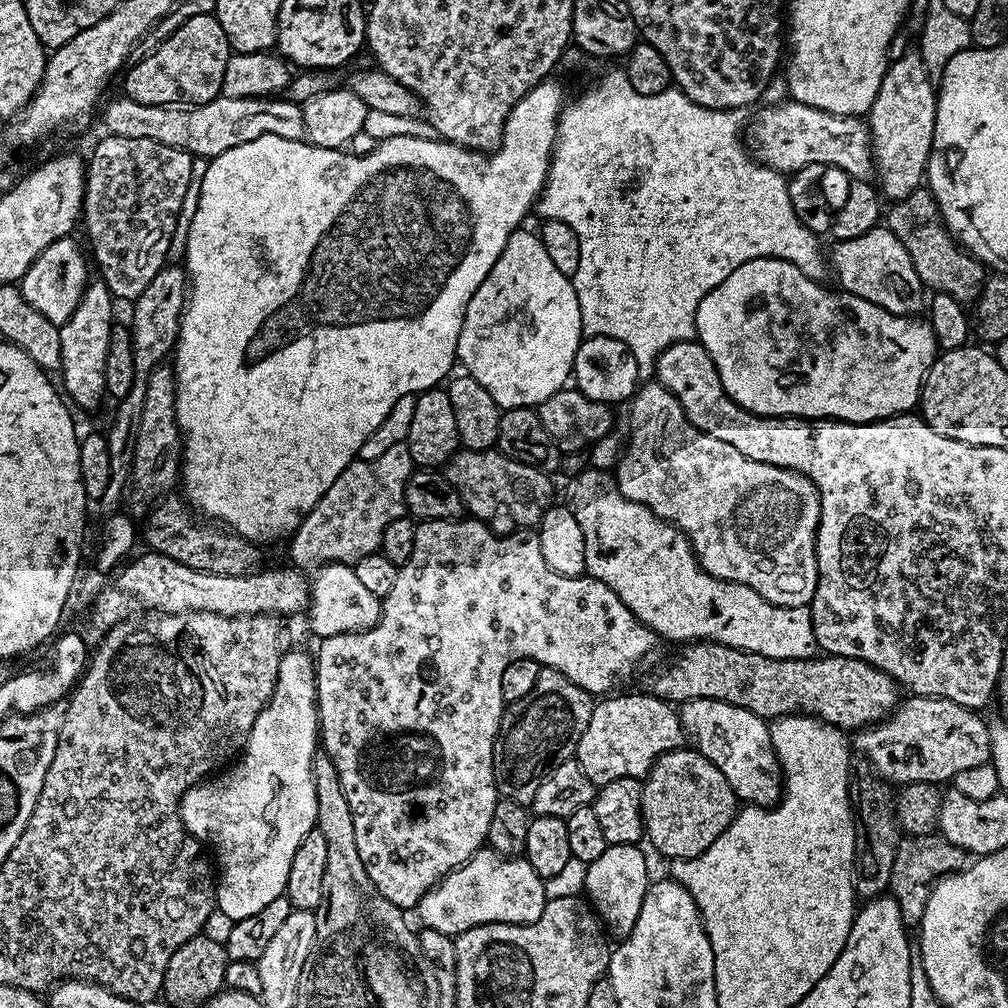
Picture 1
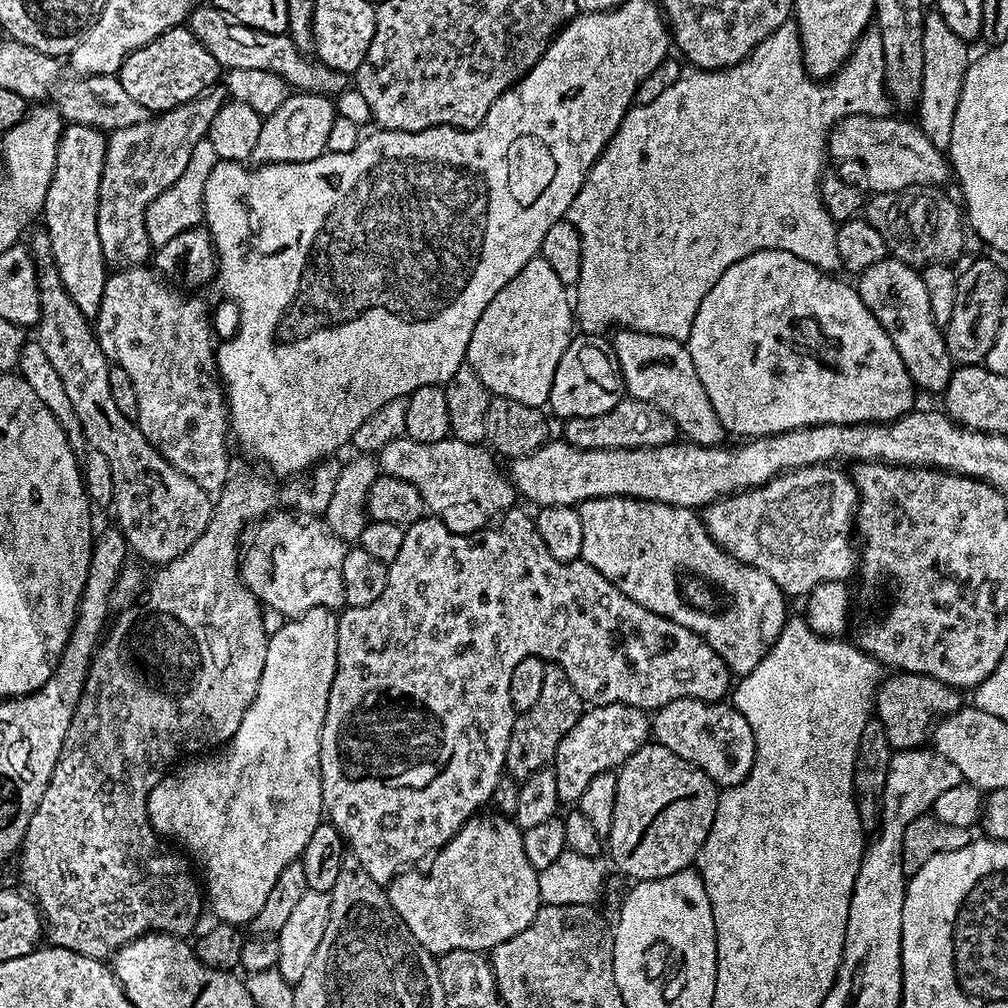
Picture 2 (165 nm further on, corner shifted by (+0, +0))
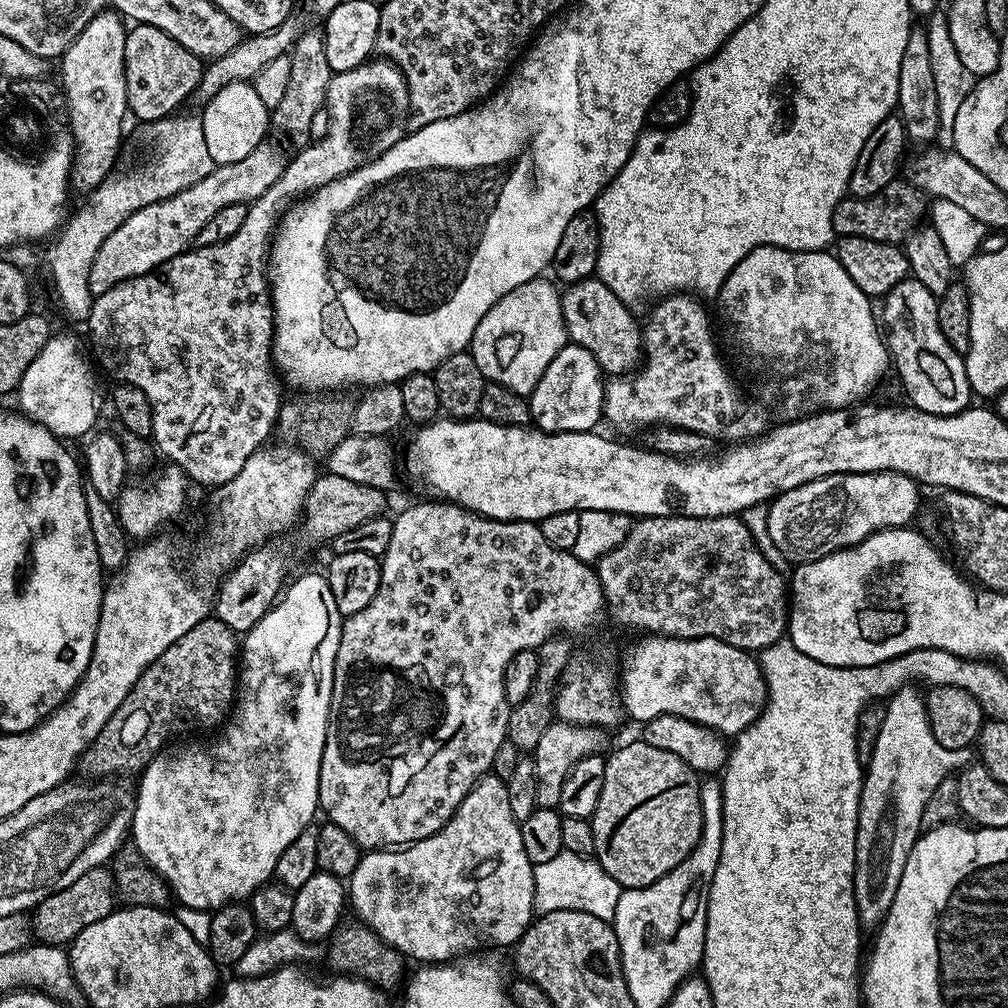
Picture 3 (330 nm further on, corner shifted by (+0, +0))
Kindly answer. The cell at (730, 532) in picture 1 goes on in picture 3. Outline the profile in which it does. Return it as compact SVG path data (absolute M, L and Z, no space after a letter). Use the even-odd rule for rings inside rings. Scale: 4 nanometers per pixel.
M843 472L842 474L834 474L833 476L823 476L817 480L806 482L802 486L798 486L794 490L786 490L781 492L775 500L767 505L768 509L768 525L770 526L770 538L772 544L778 546L778 550L782 550L782 554L787 558L792 566L805 564L811 560L822 558L826 554L834 554L843 548L852 548L858 542L862 542L868 536L881 532L884 528L902 528L913 523L912 519L916 516L916 511L920 508L920 492L921 485L912 480L906 474L898 474L897 472Z

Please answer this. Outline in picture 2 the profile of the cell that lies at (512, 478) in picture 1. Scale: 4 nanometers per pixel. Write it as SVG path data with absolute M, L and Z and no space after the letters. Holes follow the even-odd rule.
M402 435L394 442L386 442L386 446L382 446L382 450L378 453L379 471L385 476L402 478L402 482L410 482L410 486L414 486L414 490L418 490L418 494L422 494L425 509L435 519L442 521L452 532L473 531L472 504L482 515L497 515L496 517L509 511L515 505L512 503L518 500L518 493L512 487L511 479L505 473L504 476L500 473L500 468L496 463L498 463L497 457L487 447L462 442L455 438L449 438L442 442L419 444L409 436Z

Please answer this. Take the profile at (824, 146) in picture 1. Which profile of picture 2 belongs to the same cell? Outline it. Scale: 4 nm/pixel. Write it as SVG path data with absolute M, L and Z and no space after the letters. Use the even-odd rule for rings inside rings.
M847 116L828 133L827 155L836 160L857 160L864 167L867 187L873 193L914 186L944 186L950 180L950 161L925 134L919 123L887 116Z

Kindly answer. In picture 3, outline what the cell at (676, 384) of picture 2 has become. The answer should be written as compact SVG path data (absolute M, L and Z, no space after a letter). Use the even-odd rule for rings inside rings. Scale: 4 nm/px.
M598 278L569 284L563 289L560 305L569 341L582 346L582 350L590 350L601 372L609 377L622 376L631 373L641 363L644 346L641 325L632 317L633 309L620 301L610 286Z

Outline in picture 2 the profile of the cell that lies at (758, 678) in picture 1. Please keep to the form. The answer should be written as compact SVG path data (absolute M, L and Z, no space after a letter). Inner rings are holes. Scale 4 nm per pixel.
M897 671L876 689L874 716L882 722L893 749L919 748L931 737L938 720L956 712L962 706L961 693L938 678L917 672Z

